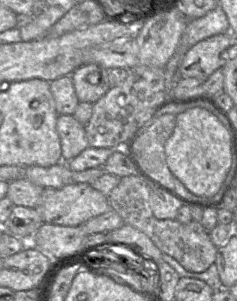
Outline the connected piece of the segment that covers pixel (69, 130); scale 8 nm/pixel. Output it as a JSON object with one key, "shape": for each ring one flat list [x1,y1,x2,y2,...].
{"shape":[[58,115,56,129,60,137,63,162,68,162,89,147,85,125,73,115]]}

